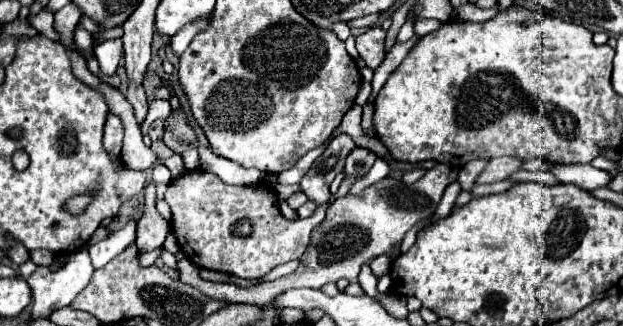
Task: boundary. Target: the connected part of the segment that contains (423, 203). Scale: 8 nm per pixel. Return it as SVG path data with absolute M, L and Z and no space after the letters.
M436 164L428 170L416 184L404 186L400 180L384 178L370 188L366 188L358 196L344 196L338 198L328 206L328 214L322 224L312 230L310 246L306 248L304 256L300 258L300 266L294 274L278 278L274 282L262 282L252 288L238 288L234 284L218 284L208 282L198 276L198 268L188 260L180 260L180 280L196 286L210 298L226 300L226 302L256 302L266 304L272 302L278 294L292 290L292 288L322 288L328 282L336 282L338 278L348 278L350 282L358 282L360 266L370 262L380 254L392 252L402 240L404 234L420 220L430 218L442 198L444 188L458 178L458 170L446 164Z

